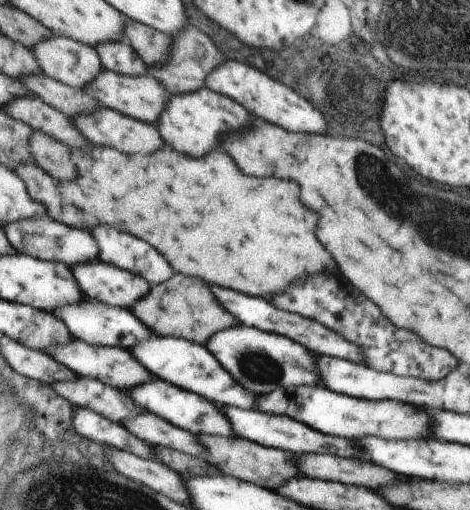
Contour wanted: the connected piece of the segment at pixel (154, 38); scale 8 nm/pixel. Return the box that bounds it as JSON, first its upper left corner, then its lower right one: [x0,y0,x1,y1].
[126,18,174,68]

